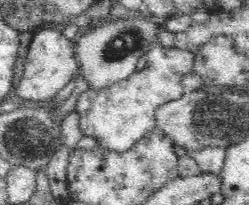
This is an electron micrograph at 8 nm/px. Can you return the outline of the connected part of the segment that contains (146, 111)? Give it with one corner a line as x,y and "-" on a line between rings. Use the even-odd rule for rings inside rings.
155,41
146,50
140,67
133,72
133,75
108,90
93,91
93,93
86,90
76,97
74,111
79,115
77,126
81,130
81,137
95,139
103,150
119,154
129,151
156,126
155,109
183,95
179,78
183,73
192,71
194,59
195,56
191,52
179,49
177,46
165,47
161,42

